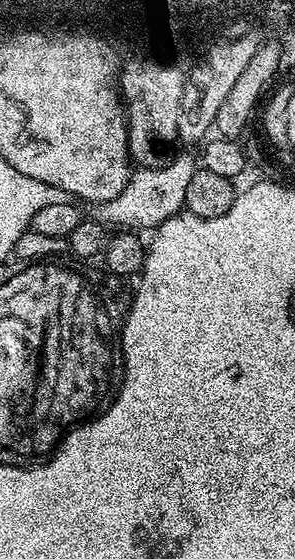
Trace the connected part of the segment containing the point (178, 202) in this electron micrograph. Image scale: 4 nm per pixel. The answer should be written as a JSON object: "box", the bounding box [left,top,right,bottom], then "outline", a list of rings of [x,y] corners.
{"box":[88,156,199,230],"outline":[[[181,156],[178,160],[171,160],[154,169],[144,166],[138,167],[130,175],[127,186],[123,186],[123,190],[119,194],[115,194],[115,198],[88,205],[88,219],[96,220],[97,223],[106,226],[121,224],[117,226],[125,230],[141,230],[137,228],[156,230],[160,224],[167,222],[167,218],[178,215],[185,207],[187,185],[191,183],[193,173],[197,171],[199,164],[194,157],[192,160],[189,156]]]}

